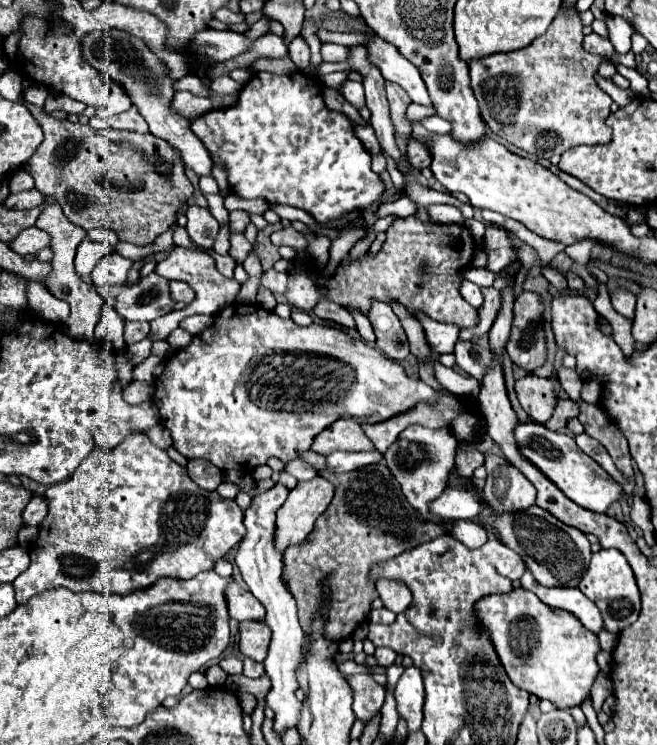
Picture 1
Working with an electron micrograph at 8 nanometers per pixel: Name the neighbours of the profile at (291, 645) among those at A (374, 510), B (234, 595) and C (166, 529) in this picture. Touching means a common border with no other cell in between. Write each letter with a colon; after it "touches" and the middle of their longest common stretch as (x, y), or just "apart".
A: touches (292, 595)
B: touches (261, 602)
C: touches (244, 525)

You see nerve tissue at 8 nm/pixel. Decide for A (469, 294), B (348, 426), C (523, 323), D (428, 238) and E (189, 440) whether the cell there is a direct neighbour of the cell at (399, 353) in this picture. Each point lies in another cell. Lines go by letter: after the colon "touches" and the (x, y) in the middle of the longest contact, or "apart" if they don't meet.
A: apart
B: apart
C: apart
D: touches (375, 298)
E: touches (384, 354)

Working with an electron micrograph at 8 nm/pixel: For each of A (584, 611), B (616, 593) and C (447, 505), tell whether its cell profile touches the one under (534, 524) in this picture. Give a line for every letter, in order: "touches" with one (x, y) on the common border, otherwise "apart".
A: touches (548, 586)
B: touches (585, 571)
C: touches (479, 501)

